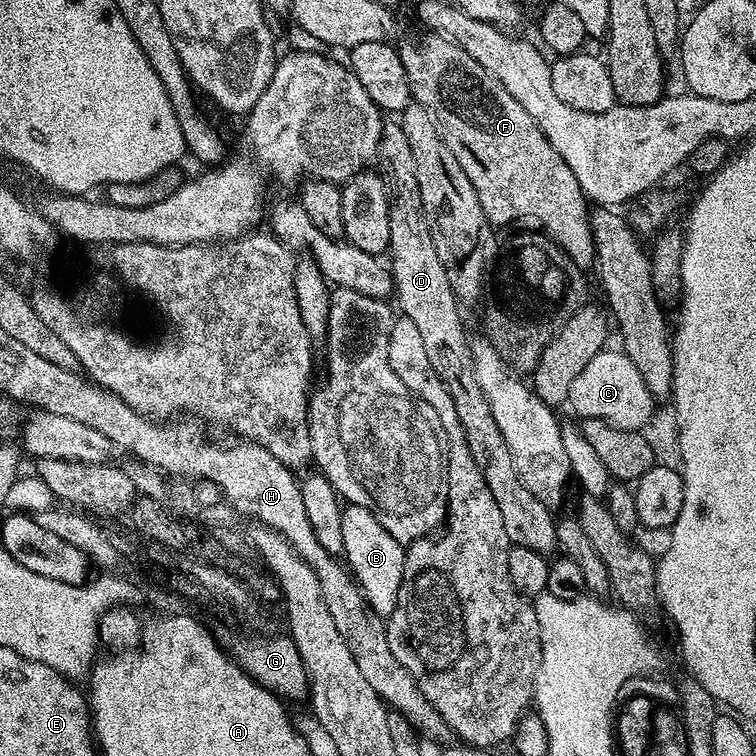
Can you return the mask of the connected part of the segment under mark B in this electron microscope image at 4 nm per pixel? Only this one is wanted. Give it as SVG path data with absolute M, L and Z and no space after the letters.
M348 504L341 511L340 529L344 547L343 559L364 594L365 604L381 618L394 614L394 606L398 602L398 586L402 584L404 573L405 545L395 540L384 529L382 522L378 522L375 512L357 504Z

